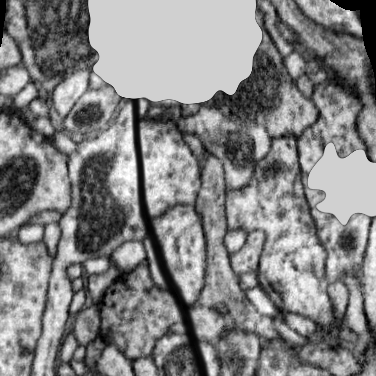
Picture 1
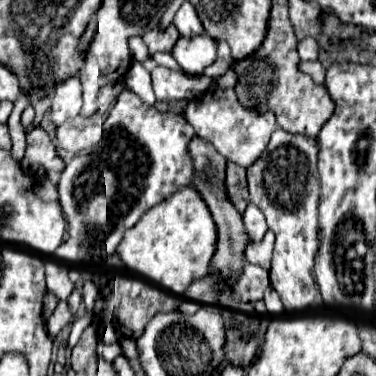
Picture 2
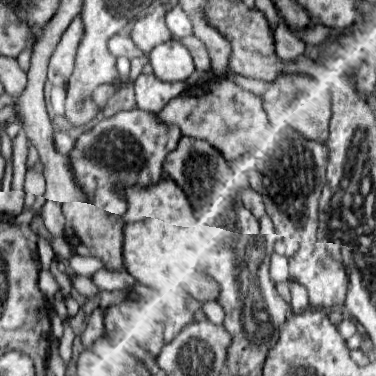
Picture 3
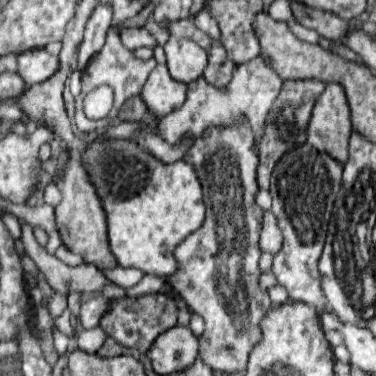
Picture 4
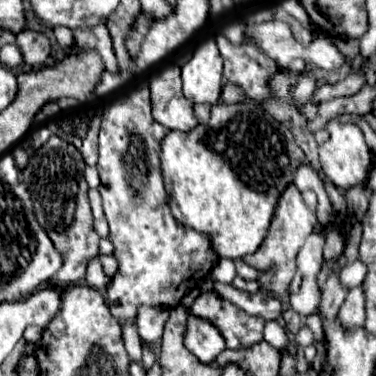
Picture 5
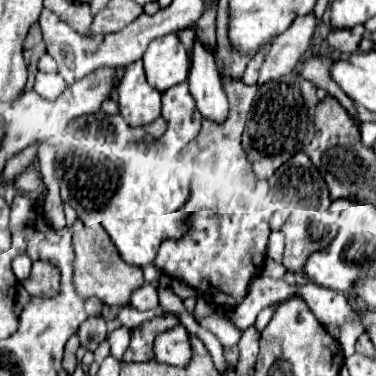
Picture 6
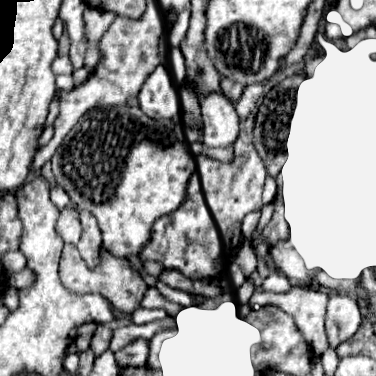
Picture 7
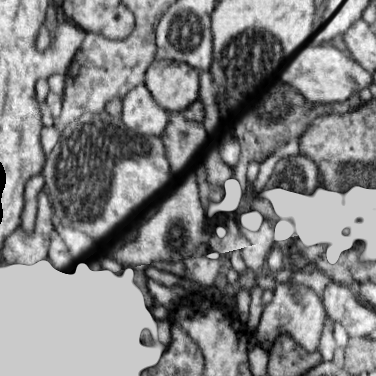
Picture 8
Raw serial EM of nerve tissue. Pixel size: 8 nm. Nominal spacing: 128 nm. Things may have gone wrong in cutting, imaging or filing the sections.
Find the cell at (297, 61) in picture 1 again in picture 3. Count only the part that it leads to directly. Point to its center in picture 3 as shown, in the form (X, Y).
(288, 45)

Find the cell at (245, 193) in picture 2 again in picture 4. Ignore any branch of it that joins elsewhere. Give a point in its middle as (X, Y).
(286, 128)

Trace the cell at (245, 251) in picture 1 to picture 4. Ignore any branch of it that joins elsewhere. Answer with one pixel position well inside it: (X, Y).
(271, 241)

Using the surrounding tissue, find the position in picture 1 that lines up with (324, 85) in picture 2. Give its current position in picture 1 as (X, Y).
(316, 93)

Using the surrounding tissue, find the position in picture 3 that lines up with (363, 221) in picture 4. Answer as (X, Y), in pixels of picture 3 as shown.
(355, 214)

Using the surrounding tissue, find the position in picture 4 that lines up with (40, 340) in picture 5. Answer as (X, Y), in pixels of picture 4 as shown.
(328, 349)

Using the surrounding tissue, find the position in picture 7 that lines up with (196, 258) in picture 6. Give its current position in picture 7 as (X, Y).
(193, 255)

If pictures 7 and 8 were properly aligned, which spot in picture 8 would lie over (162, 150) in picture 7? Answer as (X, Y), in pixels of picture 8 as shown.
(155, 168)

